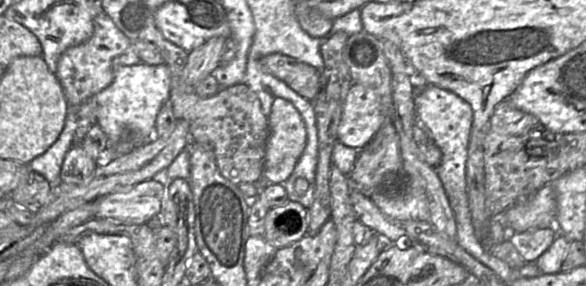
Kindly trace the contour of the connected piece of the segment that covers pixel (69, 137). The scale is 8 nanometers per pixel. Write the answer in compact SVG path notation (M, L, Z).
M69 105L65 125L58 139L48 150L29 163L30 169L44 176L51 184L60 183L62 164L69 149L74 145L76 128L76 110Z

